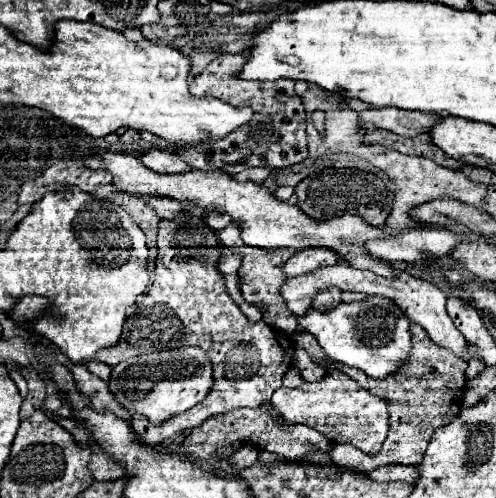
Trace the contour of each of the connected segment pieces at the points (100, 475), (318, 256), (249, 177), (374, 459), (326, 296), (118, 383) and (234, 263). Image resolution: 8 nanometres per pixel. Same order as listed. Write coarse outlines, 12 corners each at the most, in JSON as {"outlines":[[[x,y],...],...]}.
{"outlines":[[[96,450],[88,468],[94,480],[124,478],[124,468]],[[306,248],[284,262],[288,278],[338,262],[336,252]],[[255,167],[234,175],[240,182],[262,184],[271,169]],[[410,324],[412,352],[384,380],[332,368],[386,400],[390,430],[370,456],[334,444],[354,472],[420,464],[460,414],[466,360]],[[336,287],[323,288],[314,298],[316,308],[330,308],[342,300]],[[196,346],[126,358],[110,392],[162,424],[212,390]],[[224,248],[220,256],[220,272],[236,274],[240,254]]]}

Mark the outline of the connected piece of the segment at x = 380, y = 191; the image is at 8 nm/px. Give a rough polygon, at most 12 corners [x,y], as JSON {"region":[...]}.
{"region":[[326,168],[296,186],[312,218],[334,216],[334,204],[382,228],[392,192],[368,170]]}

